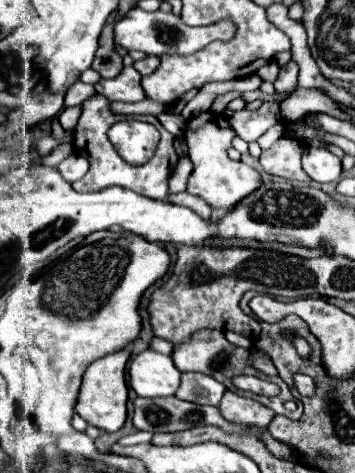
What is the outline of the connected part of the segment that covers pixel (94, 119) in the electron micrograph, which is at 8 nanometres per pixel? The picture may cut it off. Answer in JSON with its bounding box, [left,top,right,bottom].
[72,93,179,199]

